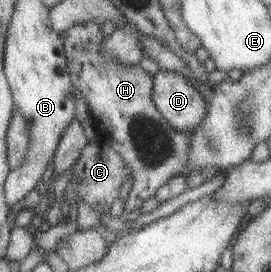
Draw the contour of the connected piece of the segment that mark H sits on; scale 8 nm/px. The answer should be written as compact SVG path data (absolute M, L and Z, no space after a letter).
M87 20L82 26L69 28L62 35L66 68L73 88L79 91L85 104L99 142L106 144L121 156L129 167L132 186L123 202L123 216L140 208L141 203L153 197L155 191L173 176L186 177L189 135L173 130L155 110L151 102L152 80L144 70L125 66L115 60L104 60L98 50L102 35L99 24Z

